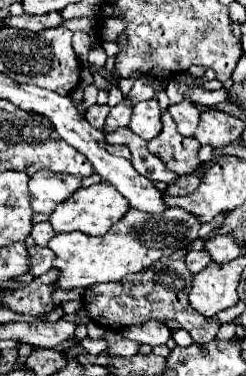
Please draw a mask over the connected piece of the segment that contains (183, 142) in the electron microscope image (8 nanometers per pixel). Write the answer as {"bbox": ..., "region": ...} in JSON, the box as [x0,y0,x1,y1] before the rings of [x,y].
{"bbox":[148,111,200,175],"region":[[[168,111],[162,113],[162,123],[162,133],[148,143],[150,153],[154,153],[176,175],[194,173],[200,167],[198,141],[194,137],[182,137],[178,129],[174,129],[174,119]]]}

